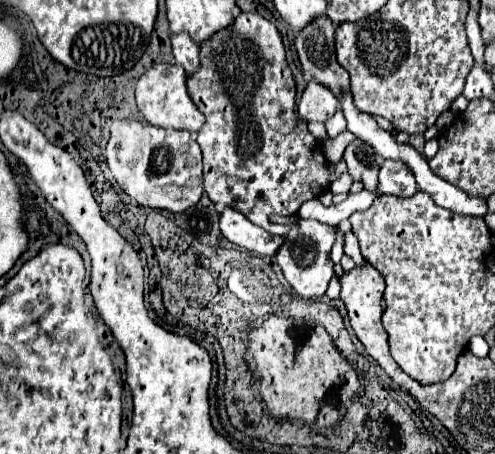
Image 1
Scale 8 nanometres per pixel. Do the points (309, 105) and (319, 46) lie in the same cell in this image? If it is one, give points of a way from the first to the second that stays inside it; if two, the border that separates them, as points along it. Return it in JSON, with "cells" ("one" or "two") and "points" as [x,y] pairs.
{"cells":"two","points":[[307,78],[316,80],[316,82],[319,82],[320,84],[322,84],[322,86],[329,88],[337,97],[339,97]]}

